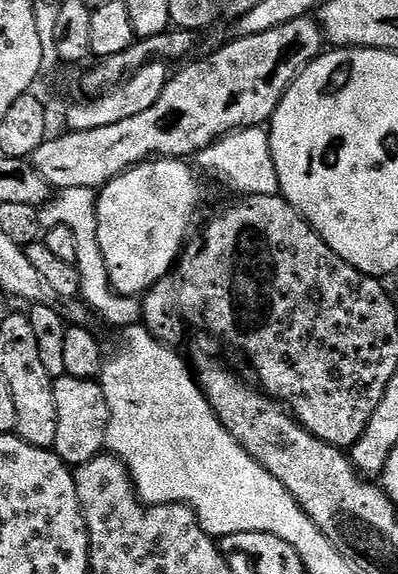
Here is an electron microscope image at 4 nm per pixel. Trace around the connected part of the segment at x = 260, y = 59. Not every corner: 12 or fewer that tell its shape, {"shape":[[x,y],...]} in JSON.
{"shape":[[312,16],[169,77],[154,108],[45,139],[53,189],[100,190],[263,127],[326,46]]}

